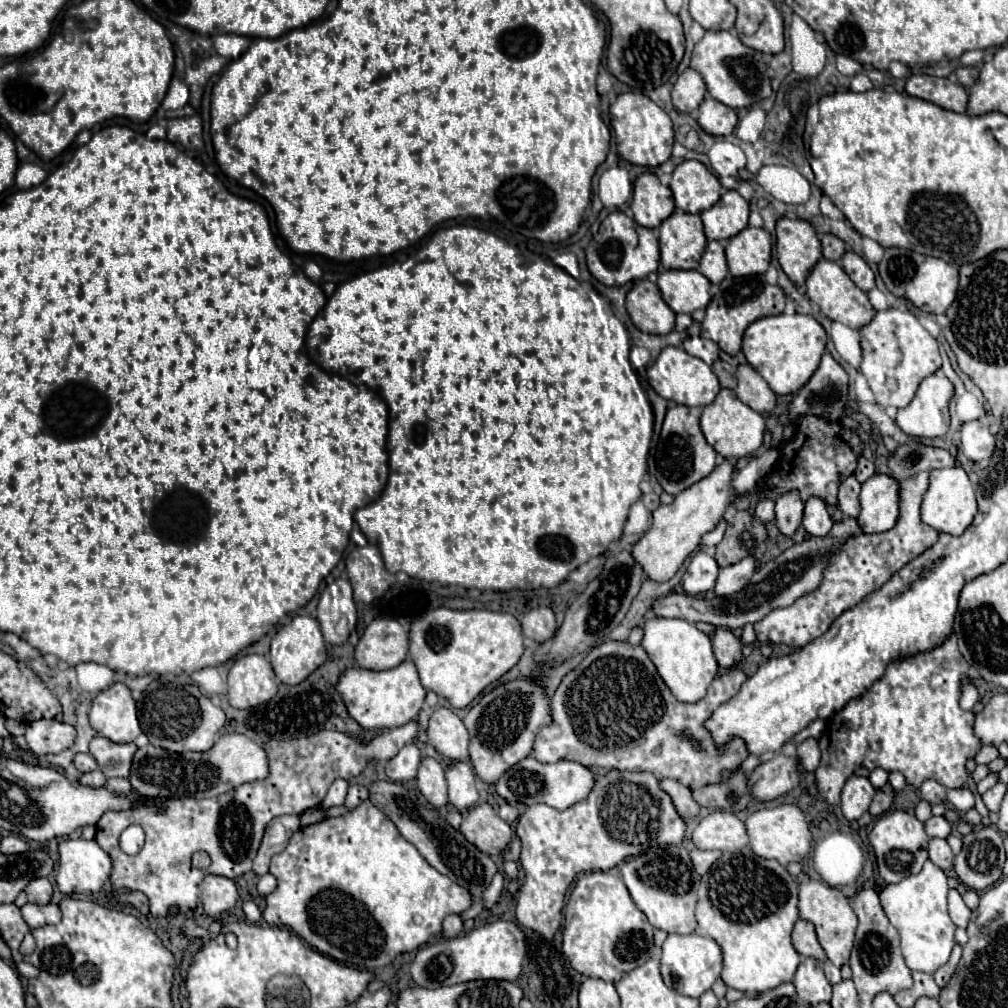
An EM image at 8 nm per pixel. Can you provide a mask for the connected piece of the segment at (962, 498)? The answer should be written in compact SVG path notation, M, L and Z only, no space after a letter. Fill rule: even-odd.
M960 466L940 468L930 474L930 488L924 494L922 514L920 514L924 524L932 526L938 532L946 532L950 536L960 536L970 526L976 510L978 510L978 506L976 506L974 488L972 488L964 468L960 468Z

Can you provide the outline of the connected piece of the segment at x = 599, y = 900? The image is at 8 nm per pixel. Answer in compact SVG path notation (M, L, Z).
M590 872L580 876L570 892L564 916L562 952L576 972L606 982L618 982L630 970L652 958L652 932L652 924L638 912L618 874Z

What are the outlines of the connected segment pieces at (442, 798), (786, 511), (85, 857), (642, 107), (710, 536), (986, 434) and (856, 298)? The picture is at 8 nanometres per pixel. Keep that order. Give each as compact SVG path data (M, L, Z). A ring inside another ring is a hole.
M422 758L418 766L418 790L426 796L426 800L440 808L448 804L448 794L446 794L446 778L444 778L444 768L436 758Z
M798 492L782 494L776 500L776 526L778 526L780 534L792 538L802 522L802 512L804 512L804 504L802 504Z
M66 838L58 842L58 870L56 870L56 884L58 890L66 896L70 894L84 894L84 892L98 892L104 882L110 876L112 862L108 854L94 842L94 840L82 840L82 838Z
M620 94L618 100L610 106L610 122L616 134L616 146L618 154L636 166L646 166L646 168L656 168L662 166L670 154L672 154L672 144L674 144L674 128L670 116L656 106L650 98L642 94Z
M722 518L722 520L718 522L718 526L716 526L712 532L708 532L708 534L702 538L702 544L704 544L704 546L716 546L716 544L722 540L724 530L726 530L726 520Z
M972 420L962 424L962 452L966 458L970 458L972 462L982 462L982 460L990 460L990 456L994 454L994 444L996 438L990 434L988 424L980 422L980 420Z
M822 258L810 272L808 280L806 280L806 294L810 296L810 300L814 304L820 306L820 310L836 322L842 322L850 328L862 328L862 324L870 322L870 316L874 316L874 308L870 304L870 300L866 298L866 292L862 292L850 278L848 274L842 270L842 266L838 262L830 262L826 258Z

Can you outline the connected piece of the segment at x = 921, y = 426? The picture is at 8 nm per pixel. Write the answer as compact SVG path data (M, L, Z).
M938 370L922 380L914 400L898 410L898 428L912 438L938 438L948 432L950 414L948 402L952 396L950 380Z

